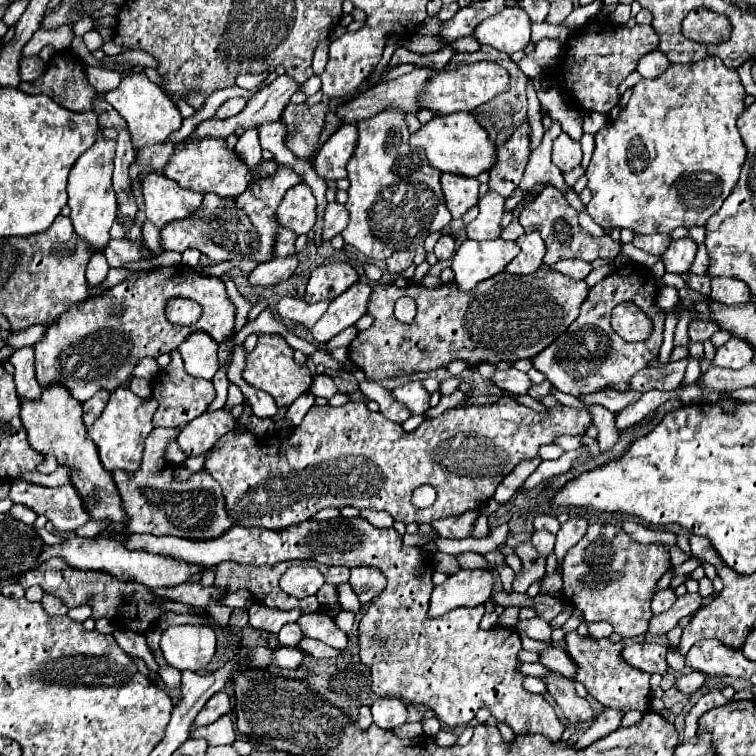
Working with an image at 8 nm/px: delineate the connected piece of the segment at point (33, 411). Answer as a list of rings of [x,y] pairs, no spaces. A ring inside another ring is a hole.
[[[53,385],[43,389],[41,399],[21,403],[21,421],[27,429],[29,445],[43,453],[43,455],[55,455],[57,463],[71,469],[69,481],[75,487],[75,491],[81,495],[81,501],[85,503],[85,511],[89,511],[89,517],[93,521],[107,519],[109,523],[121,523],[127,525],[125,511],[121,507],[121,497],[117,495],[117,487],[113,483],[113,477],[99,461],[97,447],[87,439],[87,427],[81,419],[81,403],[69,395],[69,391],[61,385]]]

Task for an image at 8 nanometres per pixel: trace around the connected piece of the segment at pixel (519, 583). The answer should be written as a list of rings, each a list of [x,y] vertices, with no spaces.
[[[531,541],[519,543],[515,549],[515,555],[521,559],[521,573],[515,575],[513,581],[513,591],[515,593],[525,593],[531,583],[539,581],[545,575],[545,555],[541,555]]]

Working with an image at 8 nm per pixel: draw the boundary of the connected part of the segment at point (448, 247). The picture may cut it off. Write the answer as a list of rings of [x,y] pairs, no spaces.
[[[443,235],[443,237],[437,241],[437,245],[435,245],[435,255],[437,255],[437,259],[439,259],[439,261],[447,261],[447,259],[453,257],[453,253],[455,253],[455,241],[453,241],[453,237]]]

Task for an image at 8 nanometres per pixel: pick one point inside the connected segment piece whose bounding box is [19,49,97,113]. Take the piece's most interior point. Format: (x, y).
(65, 82)

